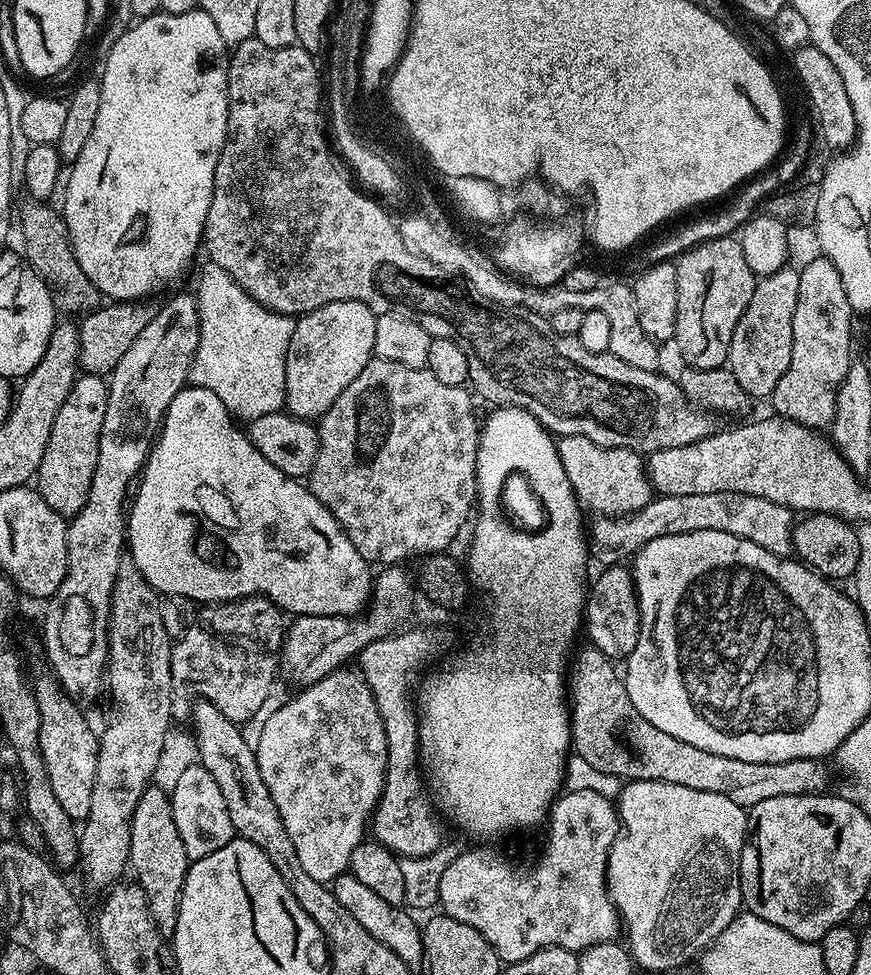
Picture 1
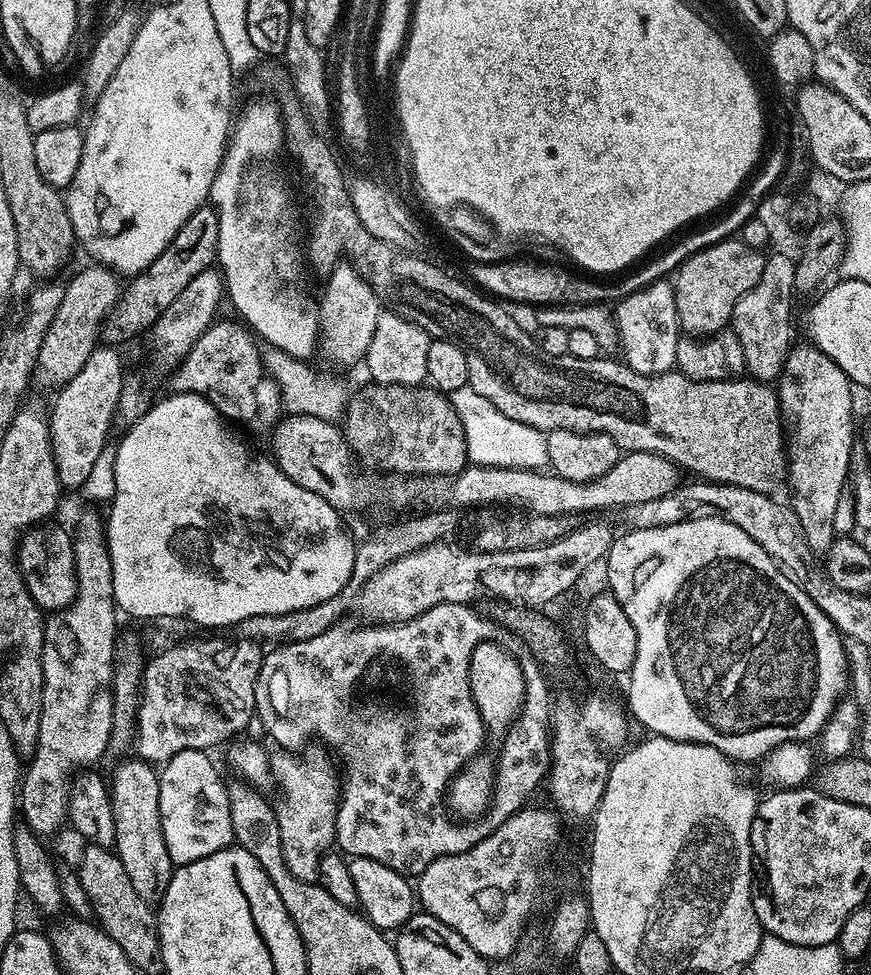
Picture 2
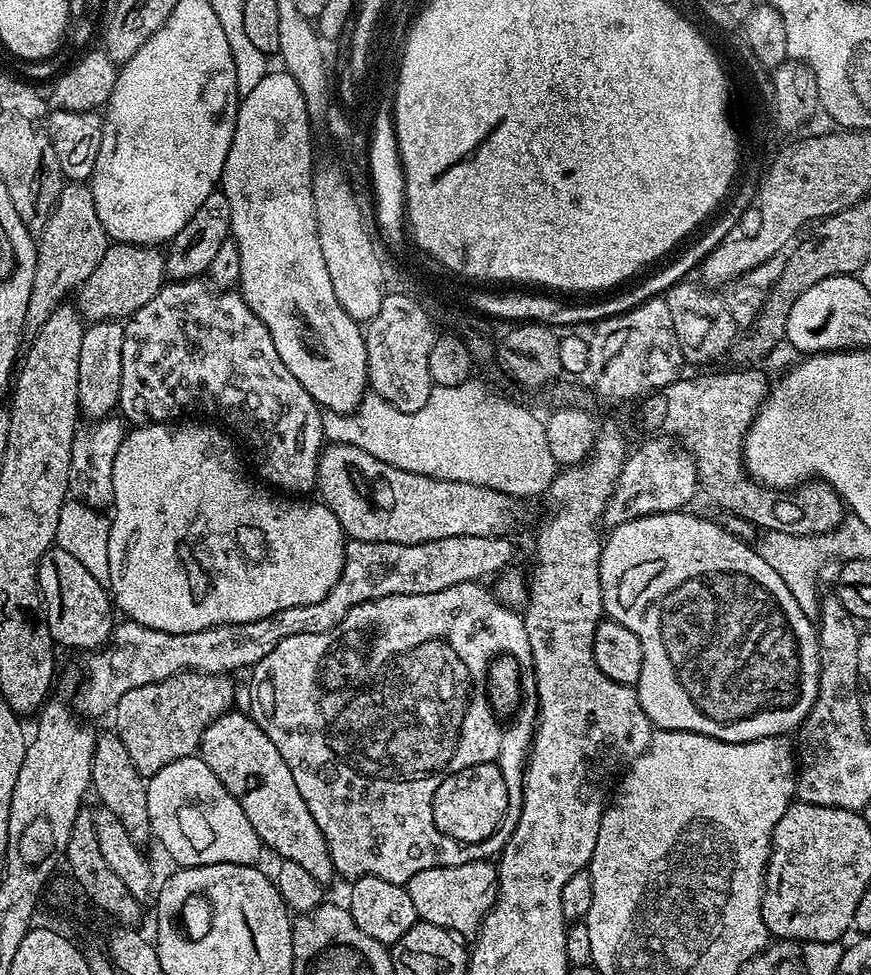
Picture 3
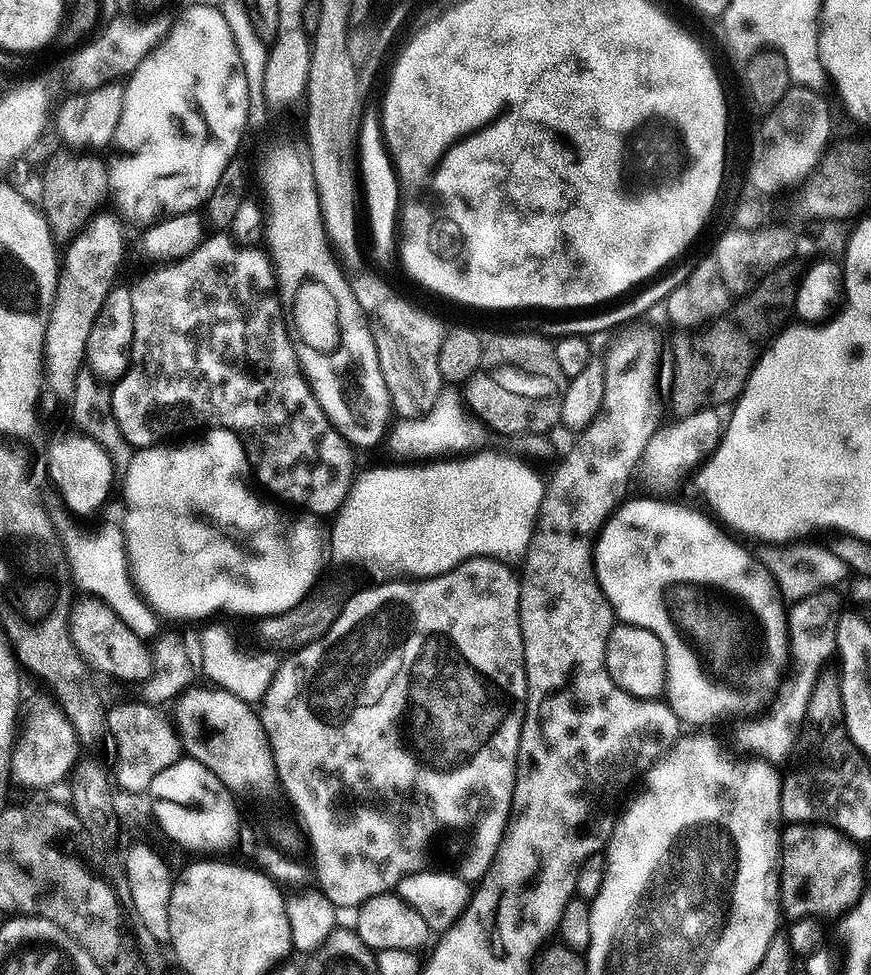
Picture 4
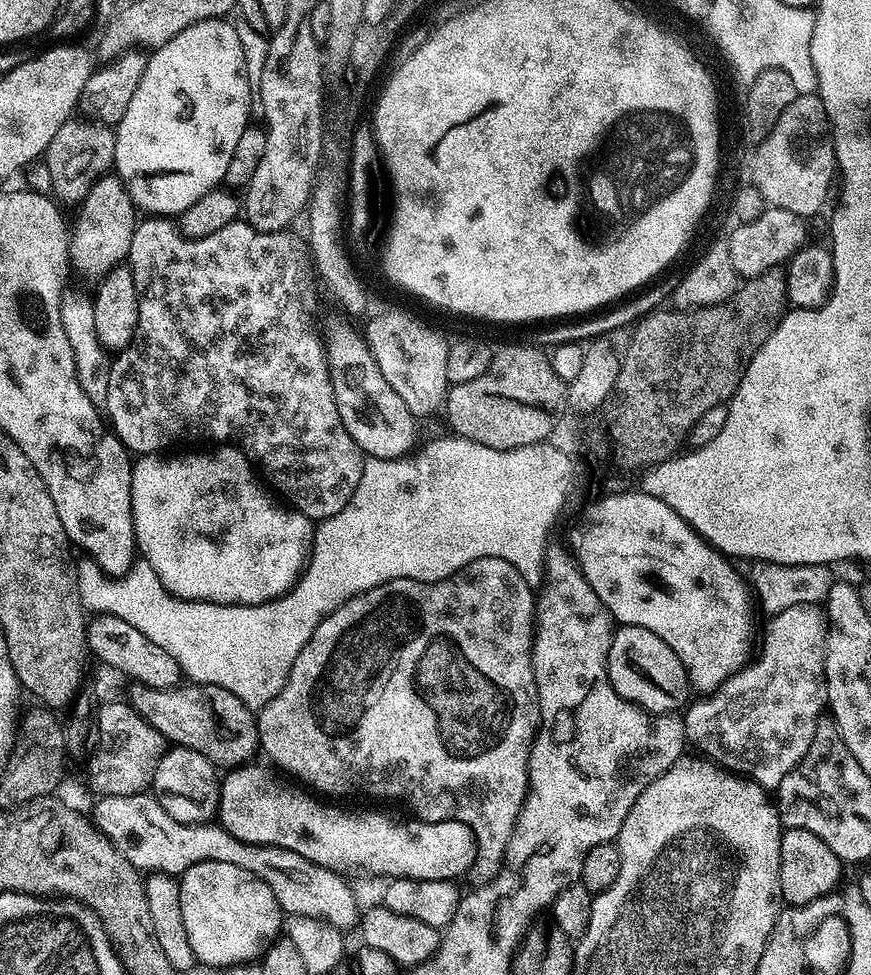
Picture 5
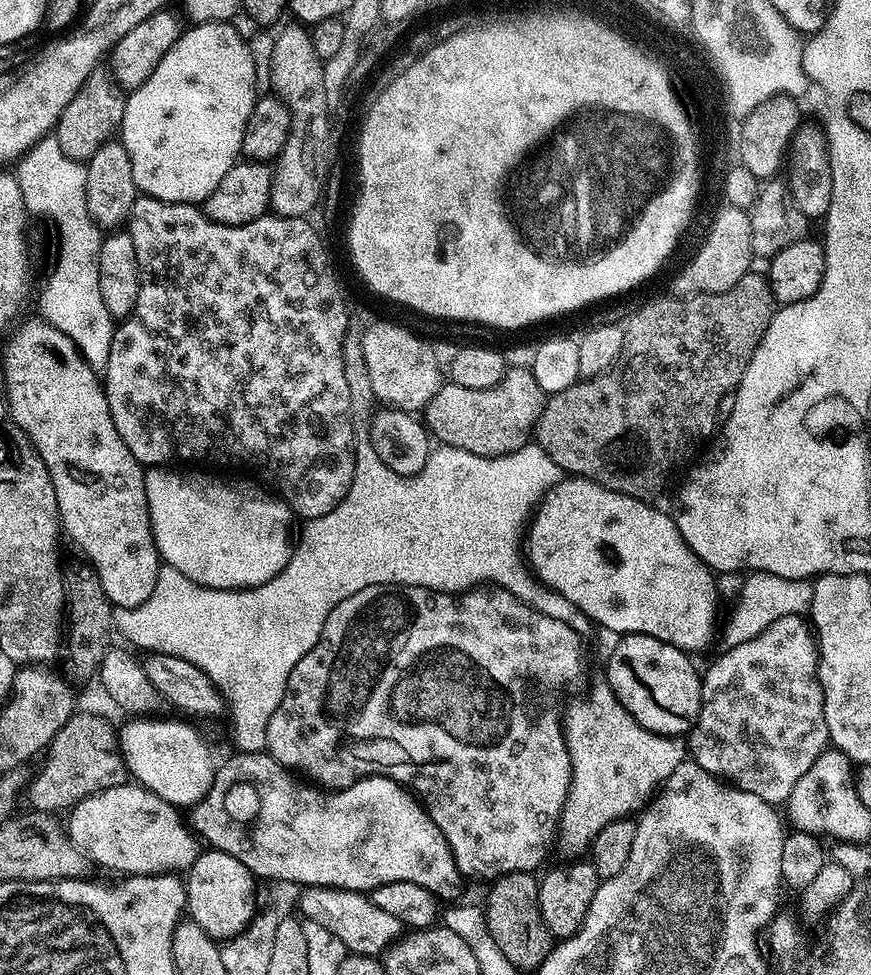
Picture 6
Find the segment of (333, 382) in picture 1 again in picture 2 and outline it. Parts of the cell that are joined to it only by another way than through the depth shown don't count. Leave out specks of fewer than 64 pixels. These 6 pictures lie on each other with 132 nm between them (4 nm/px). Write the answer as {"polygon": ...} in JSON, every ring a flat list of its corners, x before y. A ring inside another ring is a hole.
{"polygon":[[341,262,327,273,328,285,324,297,319,297,320,335,323,347,328,348,327,358,336,364,356,364,368,355,370,338,374,338,374,326,382,311,380,299,372,287,363,280,359,270,351,262]]}

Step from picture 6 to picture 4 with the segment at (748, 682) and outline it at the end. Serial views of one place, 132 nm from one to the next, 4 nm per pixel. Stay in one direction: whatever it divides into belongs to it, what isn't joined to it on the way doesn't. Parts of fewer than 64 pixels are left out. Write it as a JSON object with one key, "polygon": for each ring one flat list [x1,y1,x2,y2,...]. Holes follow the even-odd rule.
{"polygon":[[824,588,820,592,810,594,806,598,795,601,787,609,788,613,788,648,790,651,790,675,785,679,781,689,776,694,776,699,772,701,770,707,759,718,749,719,736,732,736,740,742,747,746,748,747,753,755,757,767,760,769,764,777,766,783,765,782,762,797,747,797,739,800,735,802,725,805,723,807,714,807,704,810,702,811,692,814,690,816,679,819,678,828,663,830,656,835,657,836,651,836,631,838,622,842,615,840,609,839,591,831,588]]}

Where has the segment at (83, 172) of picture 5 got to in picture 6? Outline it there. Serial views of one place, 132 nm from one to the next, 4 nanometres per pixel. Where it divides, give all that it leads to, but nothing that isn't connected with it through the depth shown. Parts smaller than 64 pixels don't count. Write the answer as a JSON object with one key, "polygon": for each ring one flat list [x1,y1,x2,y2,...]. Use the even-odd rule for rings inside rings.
{"polygon":[[97,66,86,78,86,82,70,98,70,102,62,110,60,121,56,123,54,135,58,146,62,146,62,154,81,162,87,162,106,141,117,135,124,117,125,89,117,83,115,75,104,66]]}

